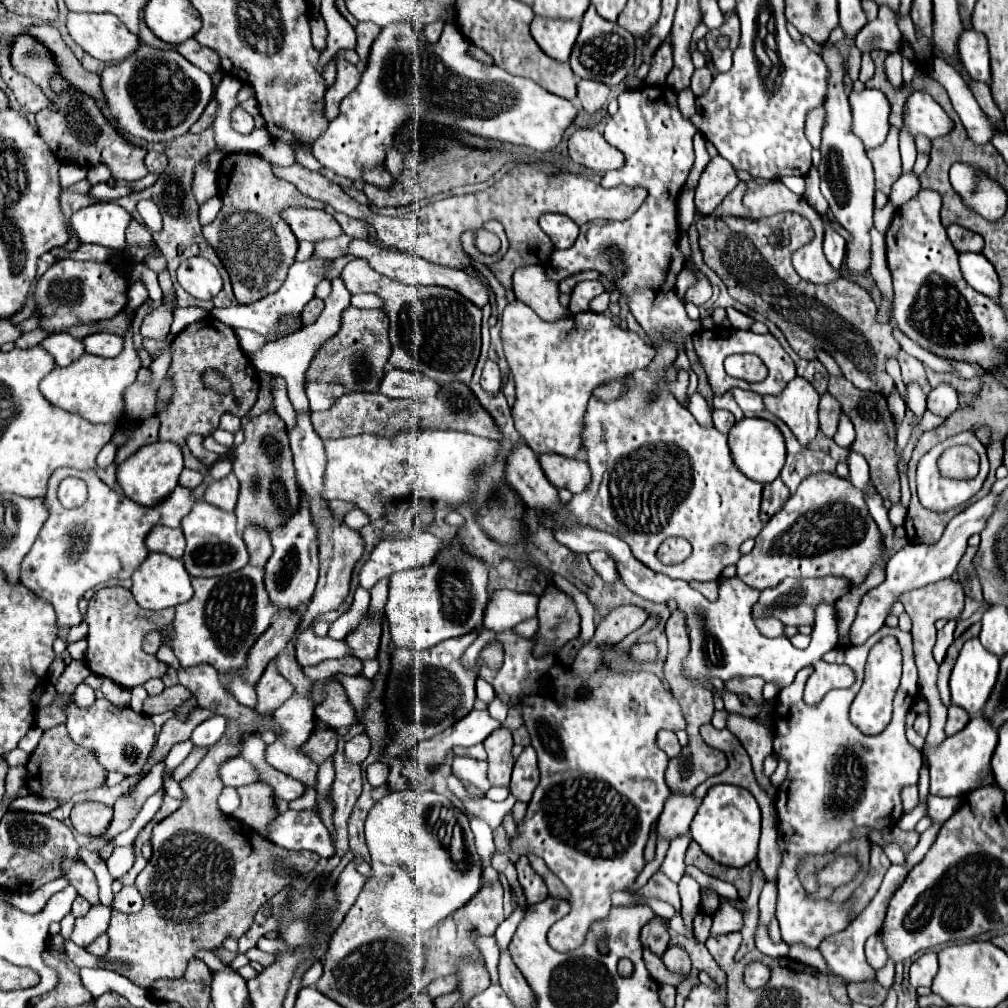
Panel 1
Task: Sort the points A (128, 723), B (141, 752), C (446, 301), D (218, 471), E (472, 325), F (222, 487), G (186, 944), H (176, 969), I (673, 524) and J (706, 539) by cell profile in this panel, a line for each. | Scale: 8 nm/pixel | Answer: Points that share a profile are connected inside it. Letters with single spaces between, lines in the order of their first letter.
A B
C E
D
F
G H
I J

